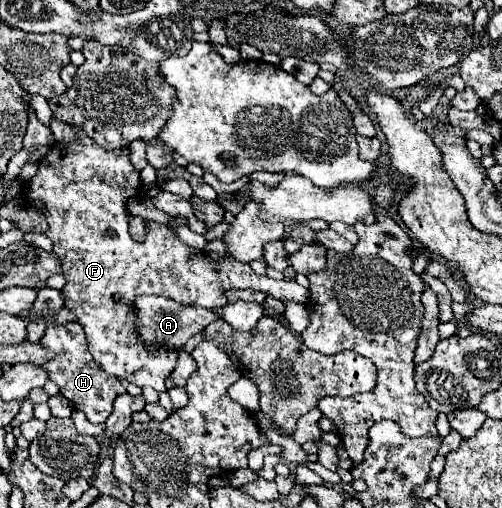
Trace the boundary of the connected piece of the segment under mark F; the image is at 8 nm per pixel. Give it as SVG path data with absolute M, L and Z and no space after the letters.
M78 129L76 133L80 135L78 143L70 147L52 147L50 153L42 157L38 173L26 185L24 201L46 215L46 237L54 241L54 253L60 259L62 275L66 277L66 287L62 289L66 297L66 307L76 313L80 325L86 331L90 353L104 367L104 371L112 373L118 379L128 379L138 387L152 387L158 393L168 391L166 377L172 373L178 353L152 353L152 349L140 349L140 343L136 341L136 337L132 337L132 325L128 325L128 305L132 305L132 299L136 299L138 295L164 295L186 305L200 305L204 309L224 307L228 303L224 293L230 289L264 291L274 299L292 303L306 303L310 299L310 291L296 281L256 277L248 263L228 261L228 257L222 257L220 261L204 257L202 251L184 245L178 237L172 235L166 225L160 223L148 223L148 235L144 243L132 241L128 235L130 213L126 209L126 201L130 197L142 195L144 187L140 183L140 173L134 171L128 159L128 149L124 147L118 151L104 151L90 137L86 137L82 129Z

